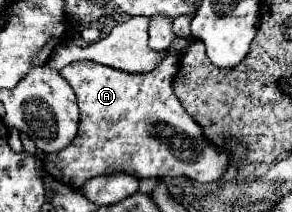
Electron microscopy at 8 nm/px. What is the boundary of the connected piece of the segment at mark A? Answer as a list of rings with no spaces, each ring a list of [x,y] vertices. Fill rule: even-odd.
[[[165,56],[163,62],[161,62],[153,72],[147,72],[147,74],[127,74],[127,72],[121,72],[121,70],[115,70],[115,68],[109,68],[109,66],[101,66],[101,64],[91,62],[91,60],[79,60],[79,62],[71,62],[71,64],[67,64],[67,66],[61,70],[61,76],[71,84],[71,88],[73,88],[73,92],[75,92],[75,96],[77,96],[79,114],[81,114],[79,132],[77,132],[75,140],[73,140],[65,150],[61,150],[61,152],[57,152],[57,154],[49,154],[49,156],[45,156],[45,160],[43,160],[43,162],[45,162],[45,170],[47,170],[55,180],[63,182],[63,184],[69,186],[69,188],[79,188],[79,186],[83,186],[83,182],[87,182],[87,180],[91,180],[91,178],[95,178],[95,176],[105,176],[105,174],[115,174],[115,172],[137,174],[139,178],[187,176],[187,178],[197,180],[197,182],[215,182],[215,180],[219,180],[219,178],[227,172],[227,168],[229,168],[229,164],[231,164],[231,162],[229,162],[229,156],[227,156],[225,150],[221,150],[219,146],[211,144],[211,142],[205,138],[205,134],[203,134],[203,130],[199,128],[199,124],[197,124],[197,122],[185,112],[183,104],[181,104],[179,98],[175,96],[171,84],[173,84],[173,80],[175,80],[177,68],[179,68],[179,58],[173,58],[173,56]]]

